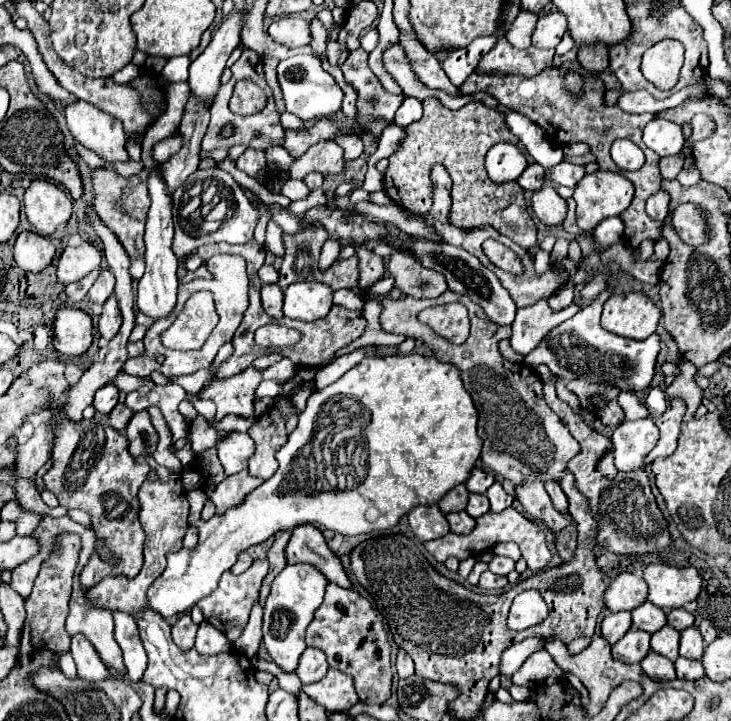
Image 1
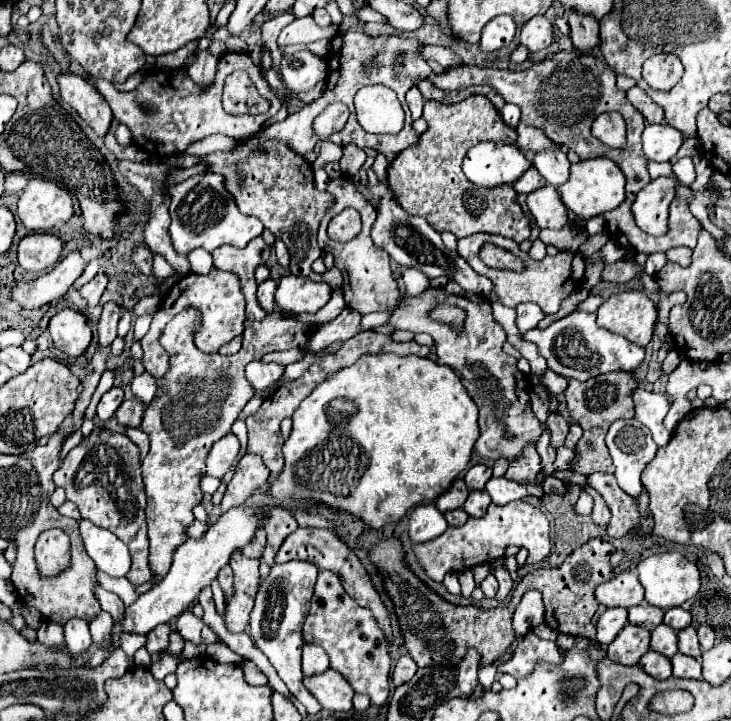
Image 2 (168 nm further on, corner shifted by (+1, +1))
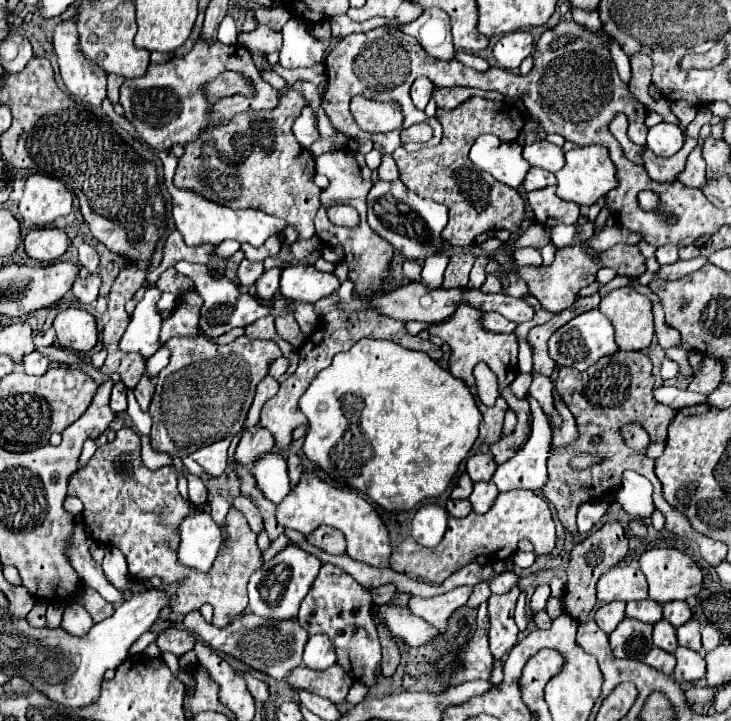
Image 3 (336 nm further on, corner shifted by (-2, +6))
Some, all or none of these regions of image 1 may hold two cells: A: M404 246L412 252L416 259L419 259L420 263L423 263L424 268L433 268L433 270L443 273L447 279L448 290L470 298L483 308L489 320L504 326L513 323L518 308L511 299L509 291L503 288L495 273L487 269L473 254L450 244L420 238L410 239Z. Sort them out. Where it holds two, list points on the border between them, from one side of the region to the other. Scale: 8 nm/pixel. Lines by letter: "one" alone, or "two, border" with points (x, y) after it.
A: one

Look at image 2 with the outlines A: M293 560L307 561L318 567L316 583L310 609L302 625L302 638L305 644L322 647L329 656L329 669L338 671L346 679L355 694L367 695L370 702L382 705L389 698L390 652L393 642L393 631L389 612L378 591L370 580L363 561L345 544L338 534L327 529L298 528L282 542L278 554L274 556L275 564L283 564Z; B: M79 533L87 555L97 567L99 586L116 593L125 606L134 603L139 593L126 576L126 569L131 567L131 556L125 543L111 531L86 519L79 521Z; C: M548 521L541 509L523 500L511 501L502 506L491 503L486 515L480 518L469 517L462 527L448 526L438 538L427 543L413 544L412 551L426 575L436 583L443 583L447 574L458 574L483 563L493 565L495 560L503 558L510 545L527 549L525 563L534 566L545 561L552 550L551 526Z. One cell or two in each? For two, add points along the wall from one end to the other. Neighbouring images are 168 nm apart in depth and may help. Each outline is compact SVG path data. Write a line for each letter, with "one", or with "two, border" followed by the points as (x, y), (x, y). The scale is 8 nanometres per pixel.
A: two, border (319, 570), (331, 570), (341, 582), (343, 589), (371, 613), (388, 646)
B: two, border (97, 570), (102, 570), (114, 577), (125, 575)
C: one

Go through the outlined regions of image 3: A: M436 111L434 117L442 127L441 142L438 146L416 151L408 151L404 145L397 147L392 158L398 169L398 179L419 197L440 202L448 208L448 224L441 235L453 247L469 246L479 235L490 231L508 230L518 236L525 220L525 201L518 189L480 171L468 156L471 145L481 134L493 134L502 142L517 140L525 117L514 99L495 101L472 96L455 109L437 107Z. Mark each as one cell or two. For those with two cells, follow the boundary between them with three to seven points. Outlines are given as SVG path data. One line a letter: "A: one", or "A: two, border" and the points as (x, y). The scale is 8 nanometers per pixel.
A: one

